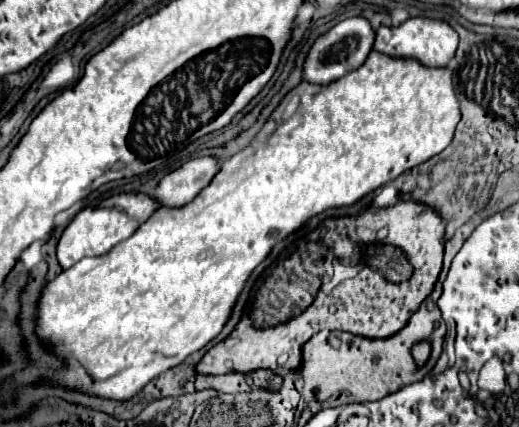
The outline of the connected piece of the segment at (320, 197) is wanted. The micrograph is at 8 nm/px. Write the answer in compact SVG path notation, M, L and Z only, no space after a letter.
M373 50L361 68L345 74L343 78L339 78L327 86L301 82L297 88L293 88L281 100L277 110L271 114L267 124L261 128L259 136L243 152L235 154L229 160L223 160L215 178L209 182L209 186L205 186L197 194L197 198L193 202L189 202L187 206L175 208L175 210L153 212L151 218L145 224L141 224L129 240L115 246L109 254L99 256L99 258L83 258L81 262L77 262L69 270L63 270L55 280L47 282L41 288L41 294L37 300L37 314L35 314L35 334L39 336L43 346L47 346L57 358L63 358L65 372L55 372L53 376L41 380L39 384L53 386L53 388L77 390L77 392L83 392L87 396L97 396L97 398L107 398L107 400L117 400L117 402L131 400L155 376L171 370L173 366L179 366L189 354L201 350L207 342L211 342L221 332L221 328L225 326L225 322L231 314L231 308L235 306L239 292L245 286L245 280L267 258L267 254L271 252L271 248L277 242L281 242L285 236L289 236L291 232L301 228L311 216L325 212L327 208L351 206L357 200L361 200L365 194L373 192L375 188L395 180L405 170L415 168L415 166L423 164L425 160L433 158L435 154L443 152L451 144L453 132L455 132L455 126L459 120L461 120L461 110L459 110L459 100L457 100L455 88L453 88L453 70L449 66L431 68L431 66L419 64L415 58L393 58L393 56L387 56L387 54Z

